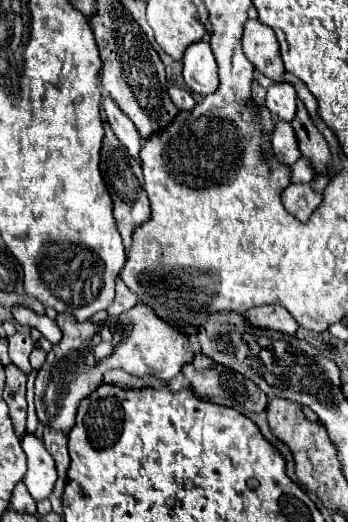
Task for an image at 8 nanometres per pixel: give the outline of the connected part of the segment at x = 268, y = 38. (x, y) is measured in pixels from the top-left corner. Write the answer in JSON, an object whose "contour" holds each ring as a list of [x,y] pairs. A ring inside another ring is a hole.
{"contour":[[[247,20],[243,32],[243,52],[251,64],[261,70],[267,78],[283,82],[283,60],[275,32],[263,26],[259,20]]]}

